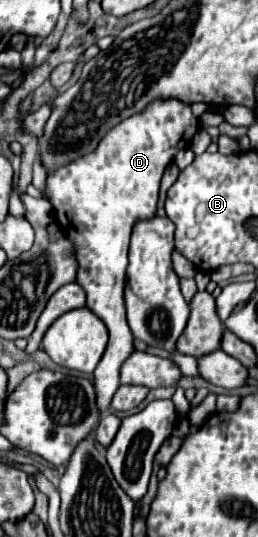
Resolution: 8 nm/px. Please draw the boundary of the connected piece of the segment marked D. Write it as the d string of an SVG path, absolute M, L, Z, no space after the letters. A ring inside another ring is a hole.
M176 99L152 101L142 113L118 123L100 141L94 153L48 175L46 197L56 209L60 229L76 245L76 259L80 265L76 281L88 295L86 307L94 311L110 331L108 347L94 371L100 411L106 411L110 405L112 395L120 387L120 367L134 351L134 337L126 323L124 307L128 245L134 223L154 217L162 173L180 149L190 147L198 127L198 119L184 103Z

